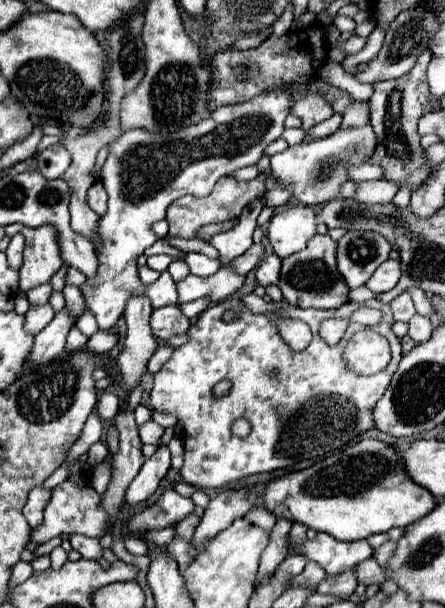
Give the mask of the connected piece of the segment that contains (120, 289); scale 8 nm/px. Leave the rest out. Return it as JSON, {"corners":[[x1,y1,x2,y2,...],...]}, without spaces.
{"corners":[[289,87,271,89,249,101,219,107,211,113,211,117,207,117,199,125,181,129,181,133,165,135,165,133,145,133,141,129,133,129,129,133,123,133,117,141,113,141,109,145,109,157,101,169,101,181,109,193,109,205,107,205,107,213,103,217,99,217,99,221,97,221,97,241,95,241,99,267,97,267,95,277,87,279,81,287,87,309,97,317,99,329,113,327,117,323,117,319,123,315,127,299,131,299,135,295,150,298,153,309,179,303,175,281,171,279,169,271,163,271,161,277,151,285,141,283,141,279,137,275,137,257,143,255,143,251,157,241,157,235,151,231,151,225,165,217,167,207,175,199,179,199,187,193,195,195,195,197,207,197,211,193,213,185,221,177,231,175,233,171,237,171,241,167,255,165,261,159,265,145,269,145,281,137,285,117,289,115,289,109,291,109,291,97,293,97,293,93]]}

